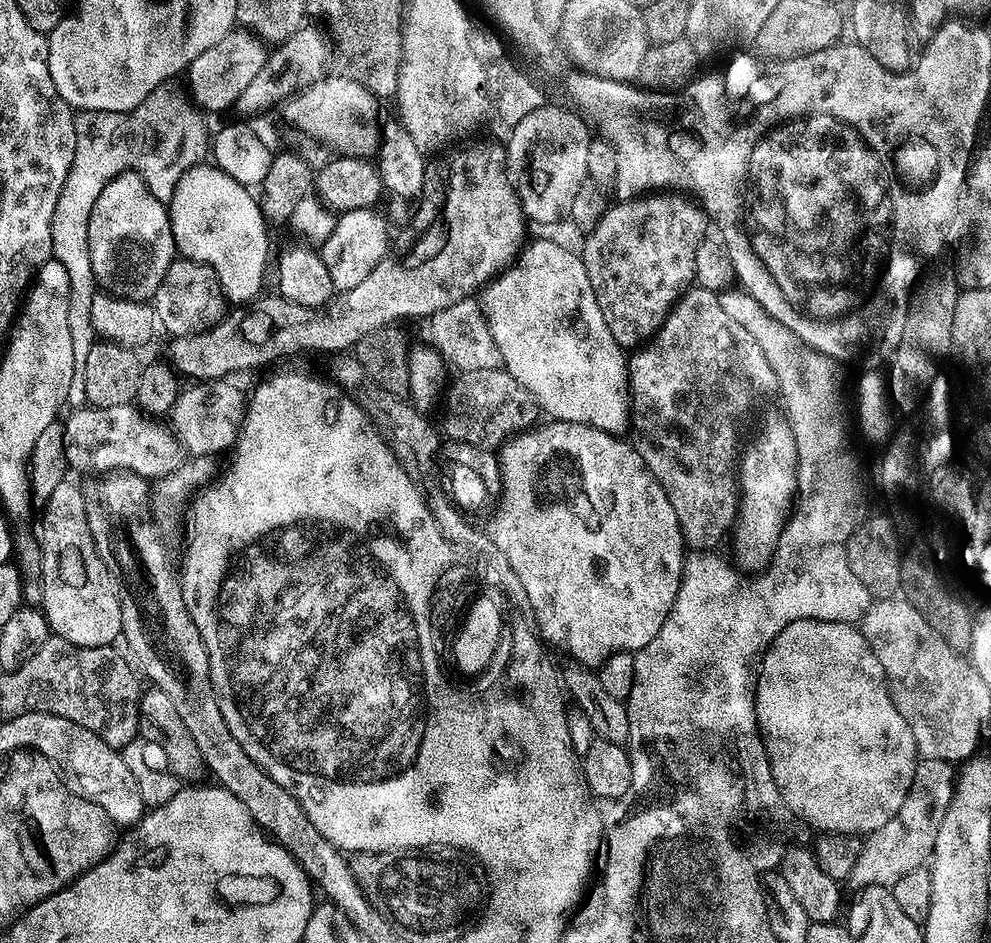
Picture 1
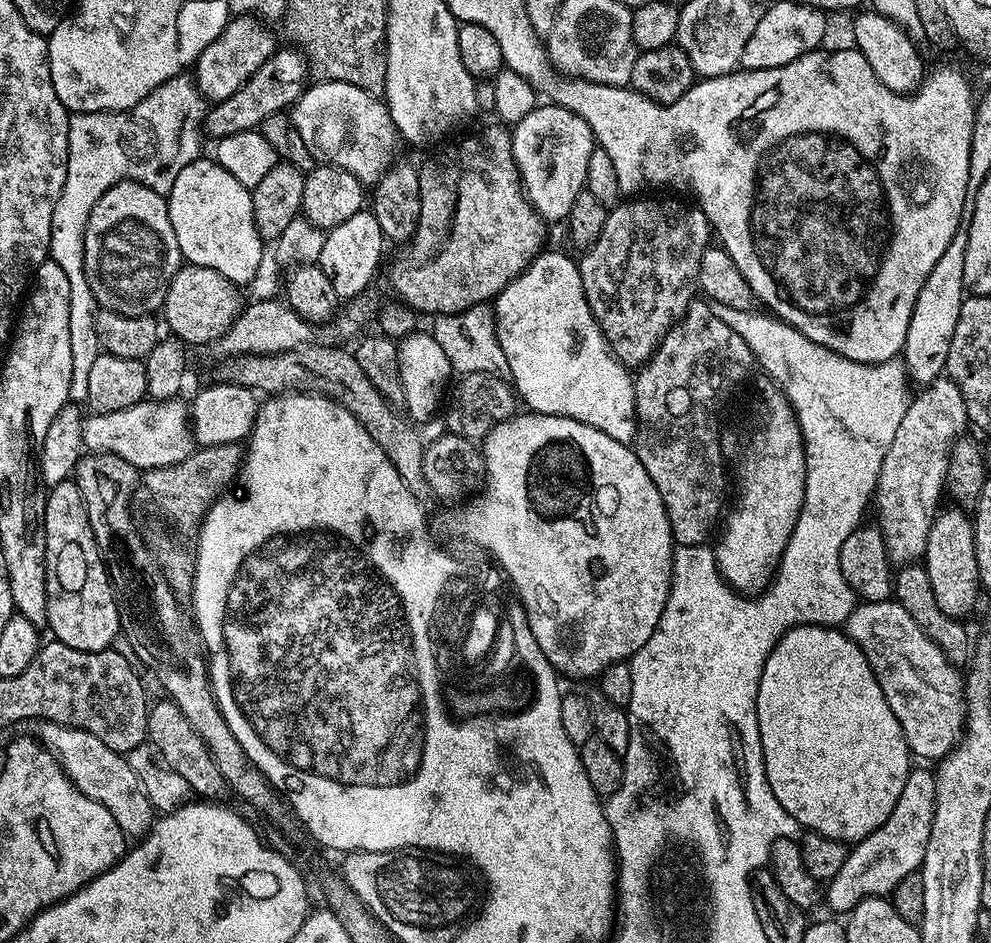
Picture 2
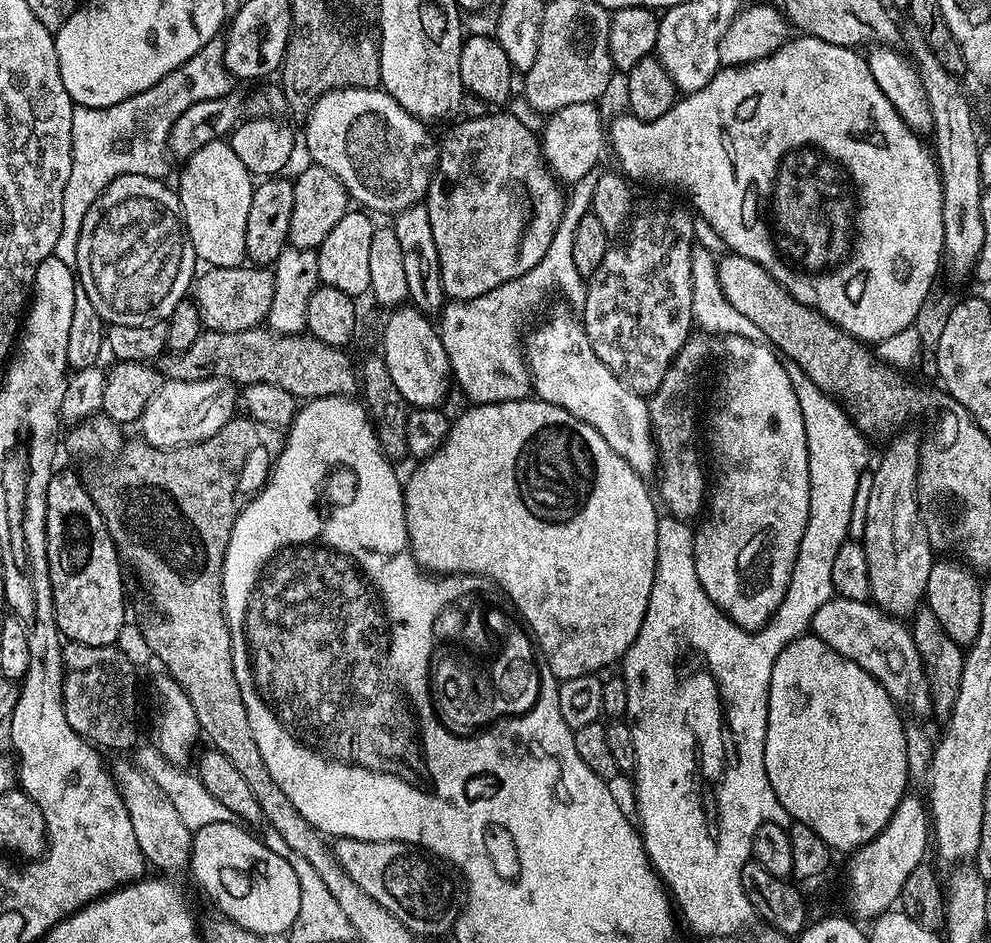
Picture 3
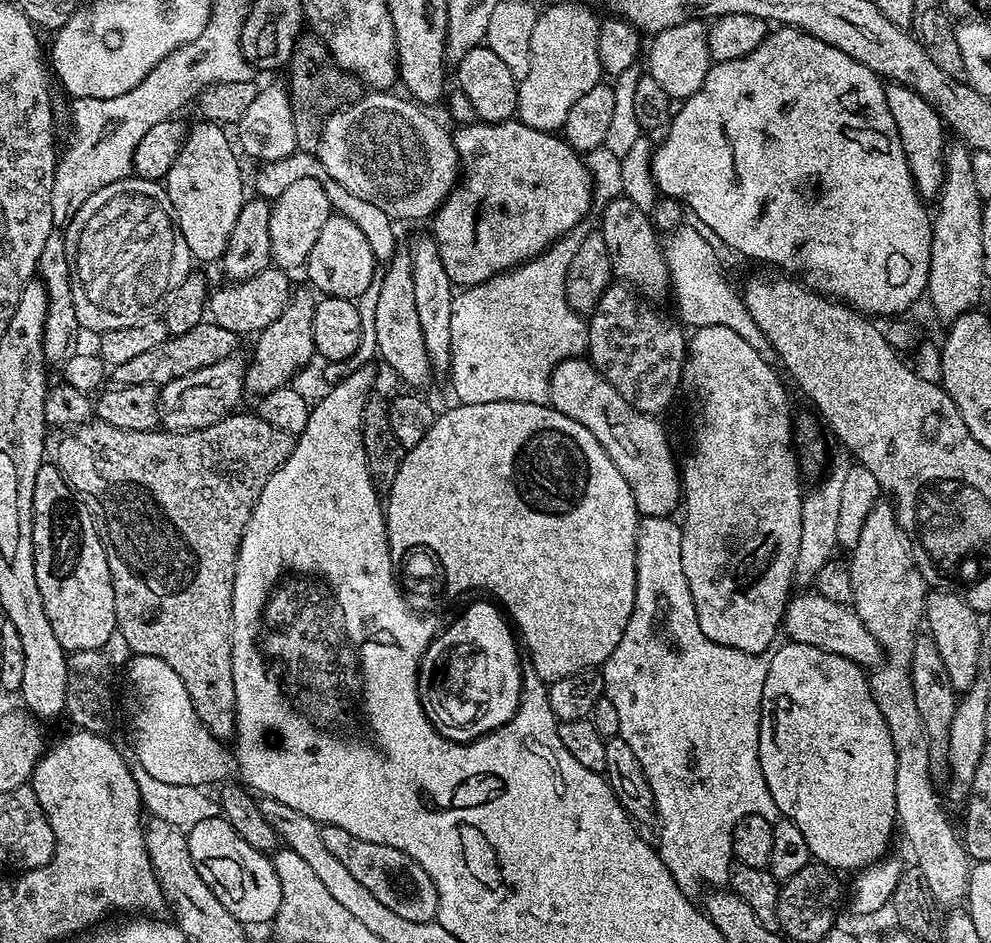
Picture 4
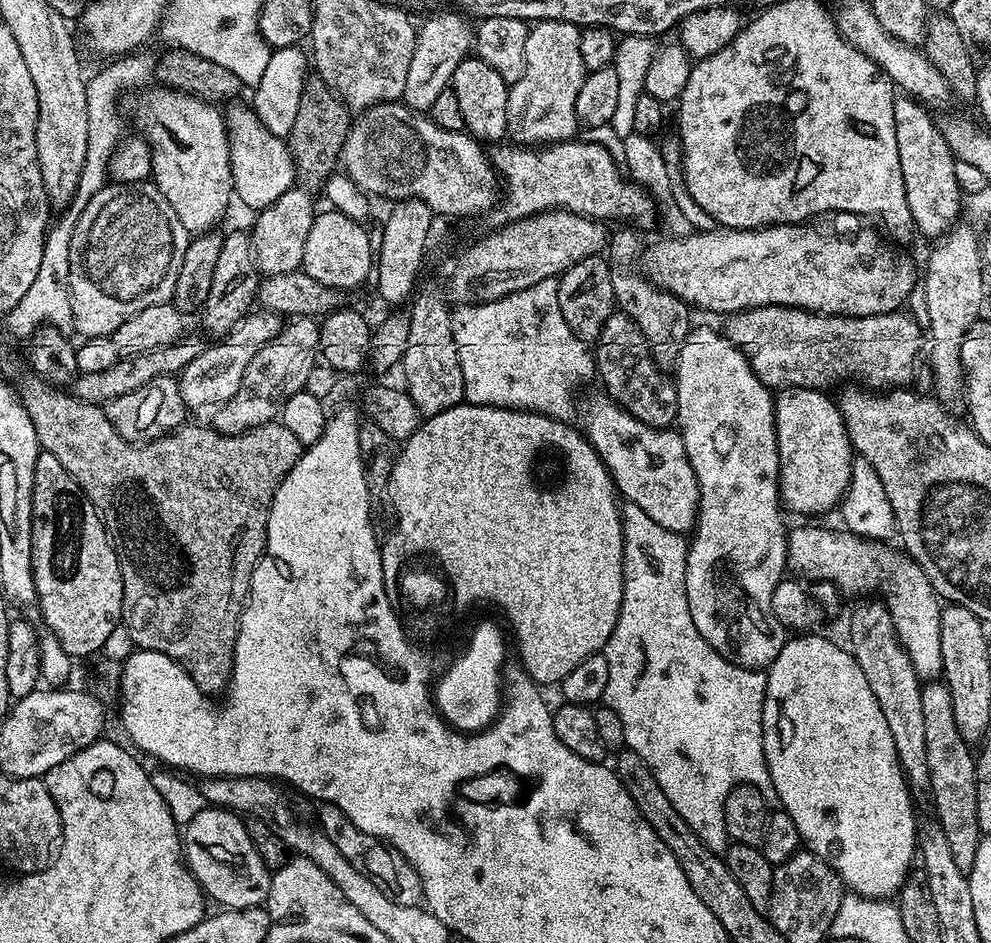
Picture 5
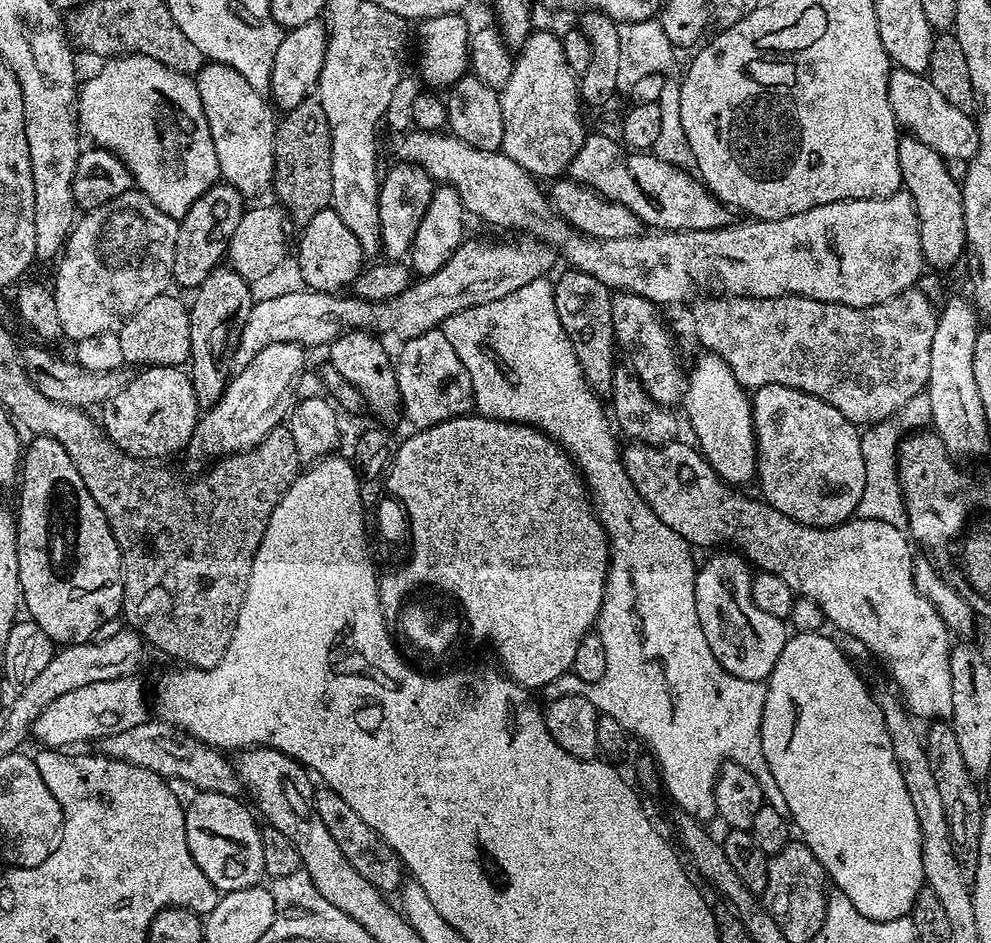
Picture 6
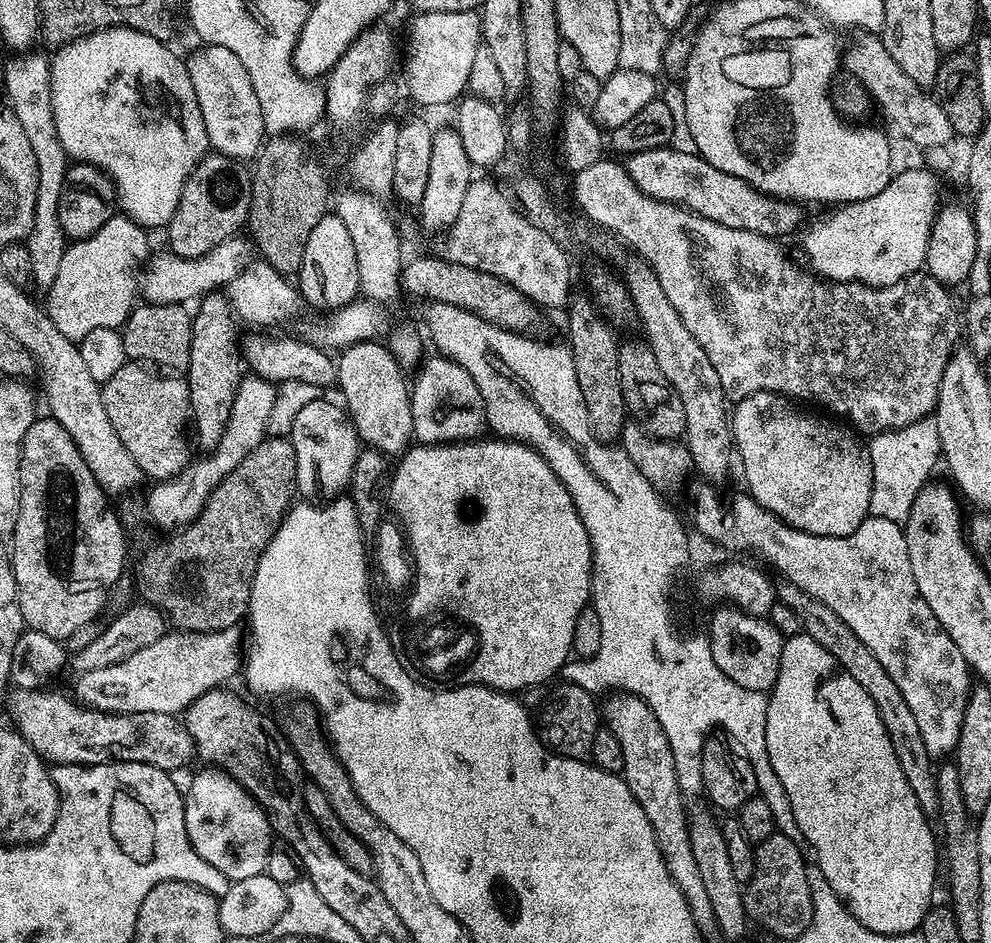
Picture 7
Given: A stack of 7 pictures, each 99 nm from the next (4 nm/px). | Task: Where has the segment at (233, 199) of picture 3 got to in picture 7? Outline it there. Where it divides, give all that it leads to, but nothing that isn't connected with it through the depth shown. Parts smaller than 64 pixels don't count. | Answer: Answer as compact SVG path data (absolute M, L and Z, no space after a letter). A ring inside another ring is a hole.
M107 28L55 49L50 60L50 102L62 150L69 161L102 169L114 185L123 215L146 230L163 229L170 222L186 178L210 148L186 63L168 47L133 28Z

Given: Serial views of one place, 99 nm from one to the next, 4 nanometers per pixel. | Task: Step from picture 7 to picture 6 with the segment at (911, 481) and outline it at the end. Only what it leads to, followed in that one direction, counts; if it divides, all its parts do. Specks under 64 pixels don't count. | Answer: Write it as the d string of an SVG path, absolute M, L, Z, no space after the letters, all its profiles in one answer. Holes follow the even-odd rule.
M926 391L919 392L910 402L888 419L869 425L860 437L862 460L865 463L866 483L859 499L857 517L862 520L882 521L896 528L907 527L908 515L904 510L904 497L901 494L900 479L897 474L897 459L900 441L904 432L913 432L929 427L932 422L930 398Z

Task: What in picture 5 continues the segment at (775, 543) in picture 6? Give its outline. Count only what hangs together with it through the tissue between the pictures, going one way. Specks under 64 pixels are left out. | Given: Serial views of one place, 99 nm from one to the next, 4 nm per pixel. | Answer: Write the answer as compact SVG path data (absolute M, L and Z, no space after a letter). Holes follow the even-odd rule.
M599 395L584 404L582 431L604 460L617 493L627 503L636 504L642 514L650 514L658 526L671 532L691 533L696 527L700 495L679 431L646 426L615 400ZM793 527L788 533L788 563L791 571L801 572L796 573L801 577L809 576L812 582L836 584L844 594L860 592L863 588L876 588L883 580L888 580L884 588L888 595L886 603L900 644L910 654L910 662L921 681L935 681L943 670L939 633L942 604L926 574L907 554L900 554L892 564L892 556L884 549L883 543L864 539L847 530L839 531Z

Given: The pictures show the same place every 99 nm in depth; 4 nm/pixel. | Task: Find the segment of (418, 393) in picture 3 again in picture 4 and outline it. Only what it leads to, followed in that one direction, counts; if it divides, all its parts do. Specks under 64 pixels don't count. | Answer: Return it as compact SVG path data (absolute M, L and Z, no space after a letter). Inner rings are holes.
M398 252L387 263L383 271L383 286L376 311L376 338L379 357L410 386L416 390L426 385L434 369L425 348L424 336L415 305L414 281L411 256Z

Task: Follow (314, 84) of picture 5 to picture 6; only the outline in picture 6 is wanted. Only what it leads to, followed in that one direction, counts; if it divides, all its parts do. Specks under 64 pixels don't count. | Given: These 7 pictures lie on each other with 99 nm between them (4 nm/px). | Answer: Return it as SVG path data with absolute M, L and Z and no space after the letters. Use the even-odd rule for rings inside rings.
M307 98L293 108L287 109L279 117L276 125L276 137L274 138L274 162L276 169L273 171L271 191L276 192L279 203L285 213L297 225L303 226L314 218L322 210L326 210L332 202L332 191L334 190L334 178L330 178L330 126L326 122L326 110L322 110L319 99Z

